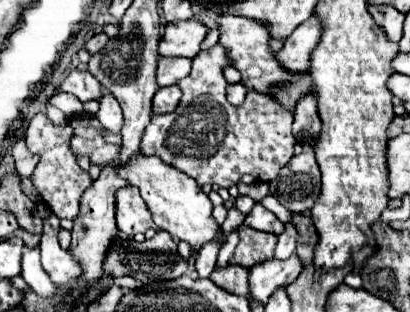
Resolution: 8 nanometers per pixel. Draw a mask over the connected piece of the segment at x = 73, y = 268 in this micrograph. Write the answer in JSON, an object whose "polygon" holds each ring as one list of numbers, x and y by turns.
{"polygon":[[50,214,44,220,40,252,42,252,42,268,48,272,50,280,58,286,70,286,78,276,82,276,82,266,58,244,58,230,60,218]]}

